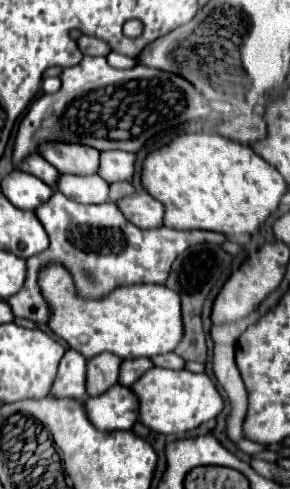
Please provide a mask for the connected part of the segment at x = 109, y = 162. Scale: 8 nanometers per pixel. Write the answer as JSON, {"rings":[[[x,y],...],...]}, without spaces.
{"rings":[[[104,151],[100,153],[98,175],[108,181],[128,181],[134,175],[134,155],[120,151]]]}

